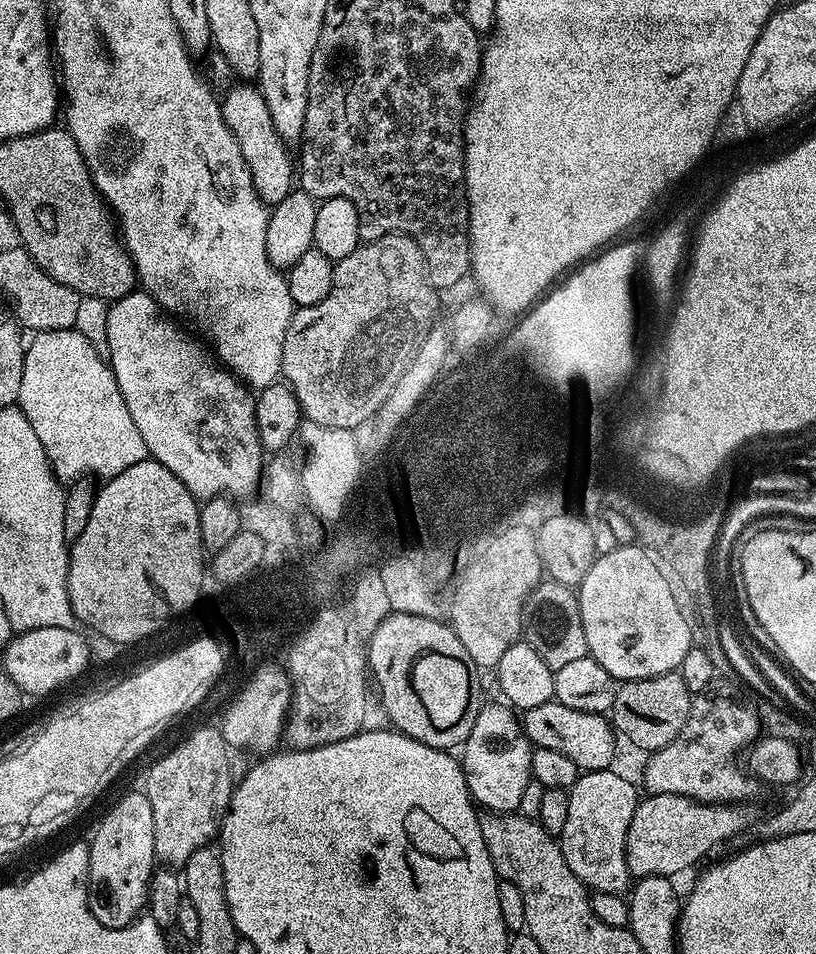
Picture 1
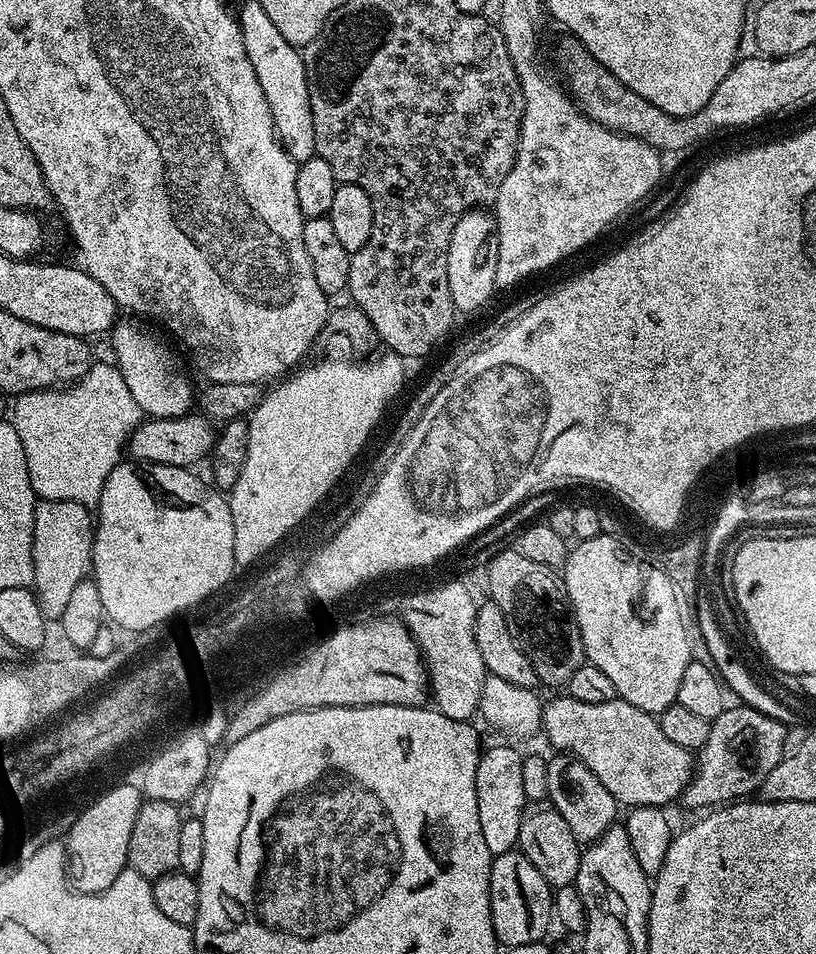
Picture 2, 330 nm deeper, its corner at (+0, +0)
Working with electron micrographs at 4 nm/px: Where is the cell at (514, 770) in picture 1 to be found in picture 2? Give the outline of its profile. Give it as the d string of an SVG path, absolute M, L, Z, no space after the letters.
M500 744L481 755L476 775L478 794L478 822L482 822L482 838L492 853L511 852L518 844L520 819L524 813L525 798L522 790L522 762L524 756Z

